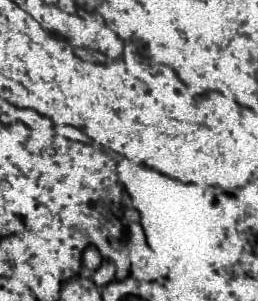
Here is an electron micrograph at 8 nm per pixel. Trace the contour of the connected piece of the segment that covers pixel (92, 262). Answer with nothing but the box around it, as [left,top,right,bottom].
[82,245,102,271]

